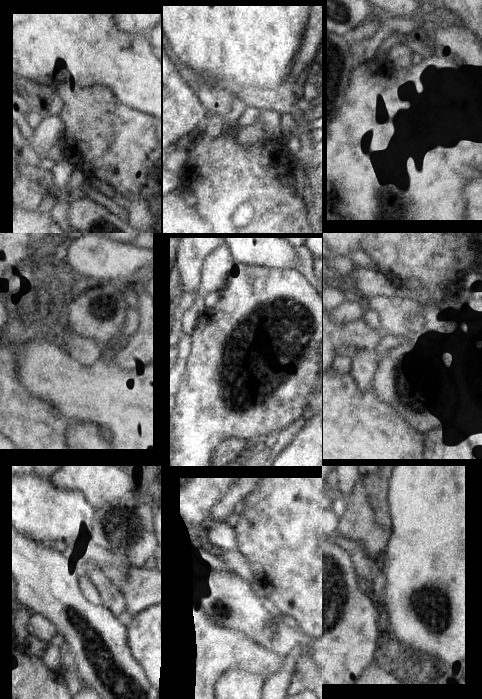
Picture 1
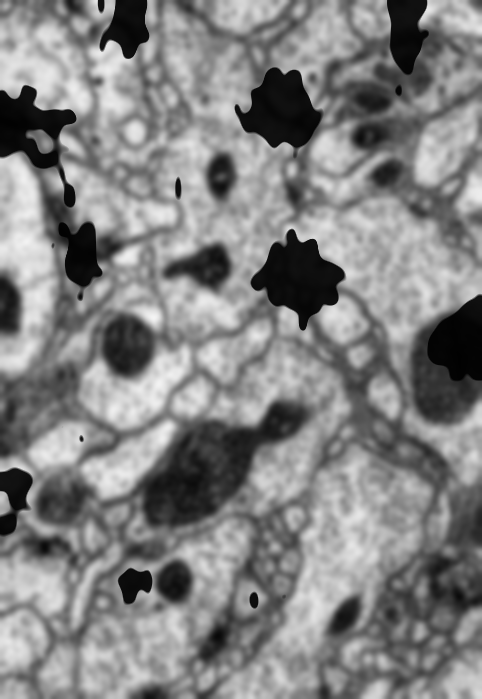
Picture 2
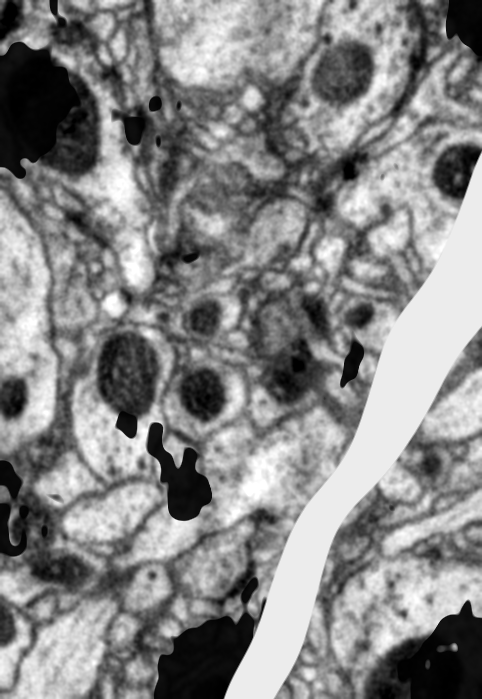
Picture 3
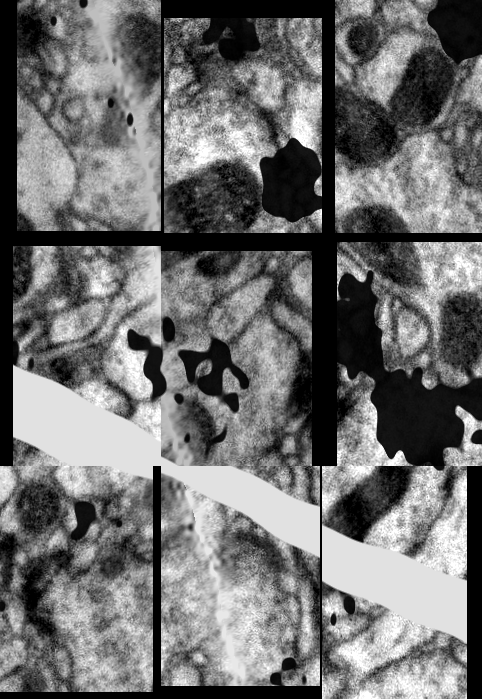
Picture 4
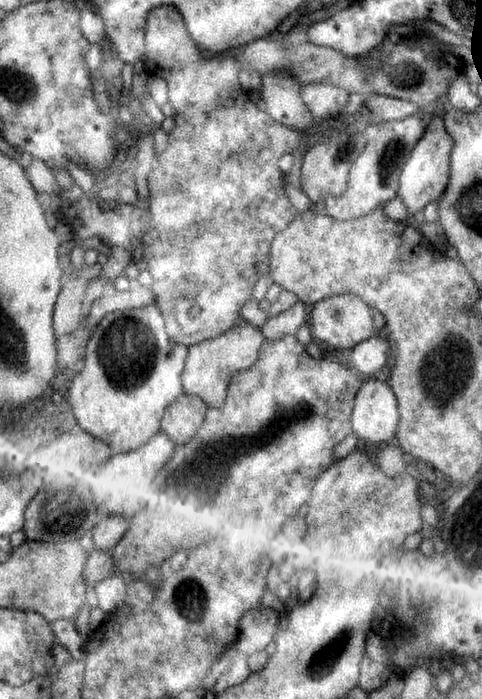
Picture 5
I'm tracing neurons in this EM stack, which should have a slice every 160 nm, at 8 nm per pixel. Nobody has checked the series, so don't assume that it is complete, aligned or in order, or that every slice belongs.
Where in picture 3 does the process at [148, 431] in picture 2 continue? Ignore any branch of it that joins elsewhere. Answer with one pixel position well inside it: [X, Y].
[114, 518]

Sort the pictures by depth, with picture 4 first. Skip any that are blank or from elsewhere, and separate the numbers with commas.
4, 2, 5, 1, 3

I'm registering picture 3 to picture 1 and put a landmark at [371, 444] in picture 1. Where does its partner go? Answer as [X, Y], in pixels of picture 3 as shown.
[252, 443]

